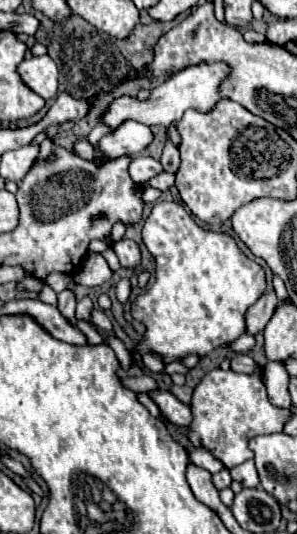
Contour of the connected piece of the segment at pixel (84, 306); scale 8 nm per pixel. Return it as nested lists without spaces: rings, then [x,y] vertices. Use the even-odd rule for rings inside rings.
[[[84,297],[81,301],[77,303],[76,306],[76,318],[77,320],[84,320],[88,323],[92,323],[90,321],[90,313],[93,309],[92,300],[89,297]]]

